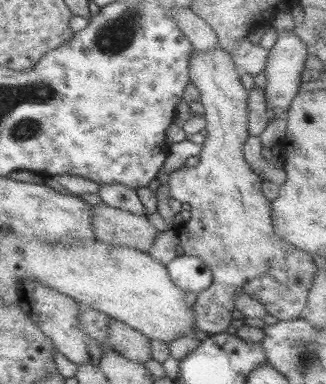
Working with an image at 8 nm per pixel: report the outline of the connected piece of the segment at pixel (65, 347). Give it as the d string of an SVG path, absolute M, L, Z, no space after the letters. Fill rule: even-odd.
M31 280L18 282L17 296L18 305L23 313L27 313L27 317L41 329L41 333L51 339L51 343L59 354L63 354L67 360L75 365L98 366L102 357L101 345L99 345L99 341L89 337L87 333L83 333L83 329L79 327L78 302L57 292L57 290L41 286L41 284Z

